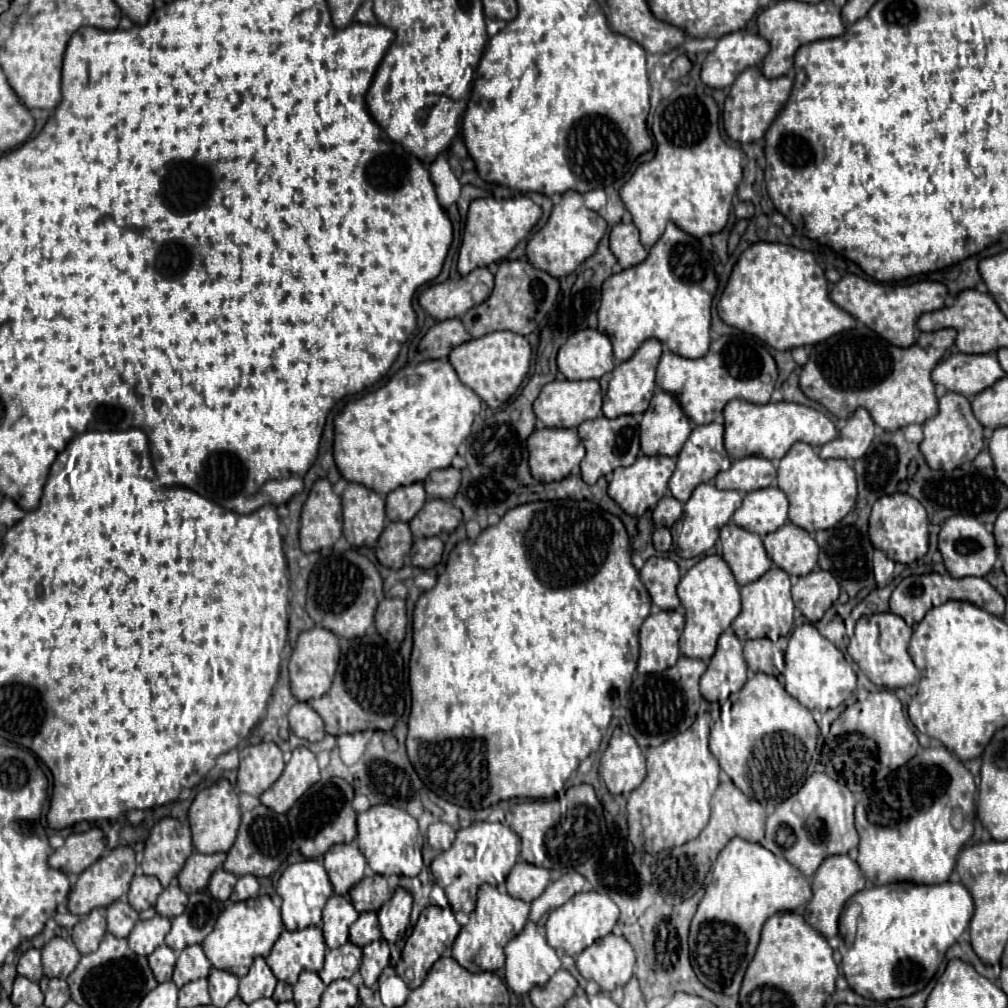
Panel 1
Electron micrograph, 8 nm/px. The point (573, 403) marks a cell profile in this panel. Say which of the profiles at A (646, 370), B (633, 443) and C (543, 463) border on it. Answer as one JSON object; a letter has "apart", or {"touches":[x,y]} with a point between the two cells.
{"A":{"touches":[602,397]},"B":{"touches":[588,419]},"C":{"touches":[560,427]}}

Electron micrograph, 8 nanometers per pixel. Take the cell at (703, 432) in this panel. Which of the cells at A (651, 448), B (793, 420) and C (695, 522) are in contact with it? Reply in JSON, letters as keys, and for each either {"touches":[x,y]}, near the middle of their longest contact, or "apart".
{"A":{"touches":[685,441]},"B":{"touches":[723,441]},"C":{"touches":[695,487]}}

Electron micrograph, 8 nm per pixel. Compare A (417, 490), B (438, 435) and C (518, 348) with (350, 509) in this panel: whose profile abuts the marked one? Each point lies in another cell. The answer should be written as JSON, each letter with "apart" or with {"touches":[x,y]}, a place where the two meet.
{"A":{"touches":[385,510]},"B":{"touches":[367,488]},"C":"apart"}

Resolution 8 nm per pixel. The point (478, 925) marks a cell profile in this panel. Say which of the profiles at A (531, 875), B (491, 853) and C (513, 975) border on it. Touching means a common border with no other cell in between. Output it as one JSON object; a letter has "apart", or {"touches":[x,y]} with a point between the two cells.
{"A":{"touches":[515,897]},"B":{"touches":[478,890]},"C":{"touches":[508,942]}}

